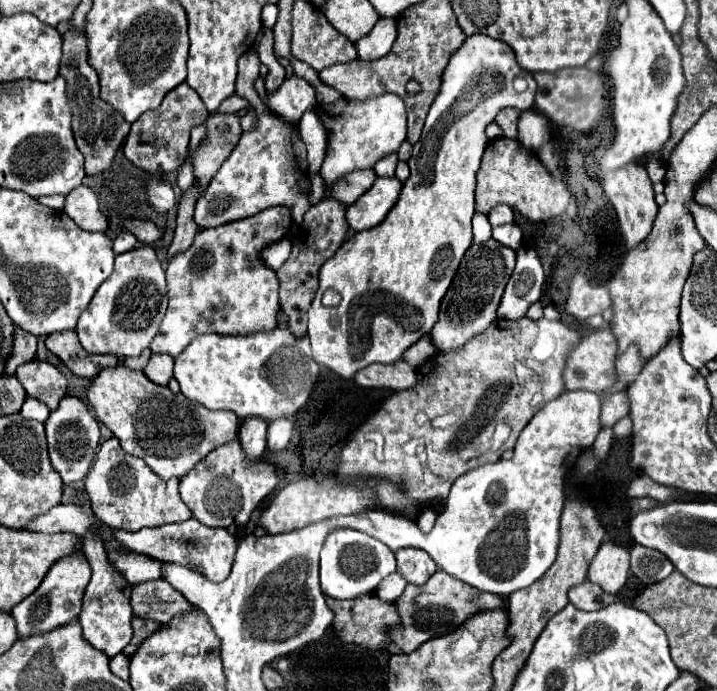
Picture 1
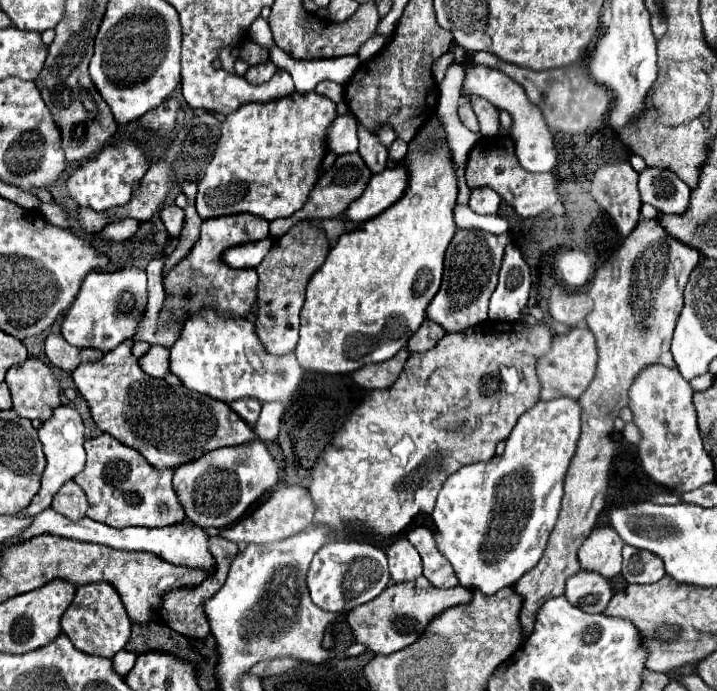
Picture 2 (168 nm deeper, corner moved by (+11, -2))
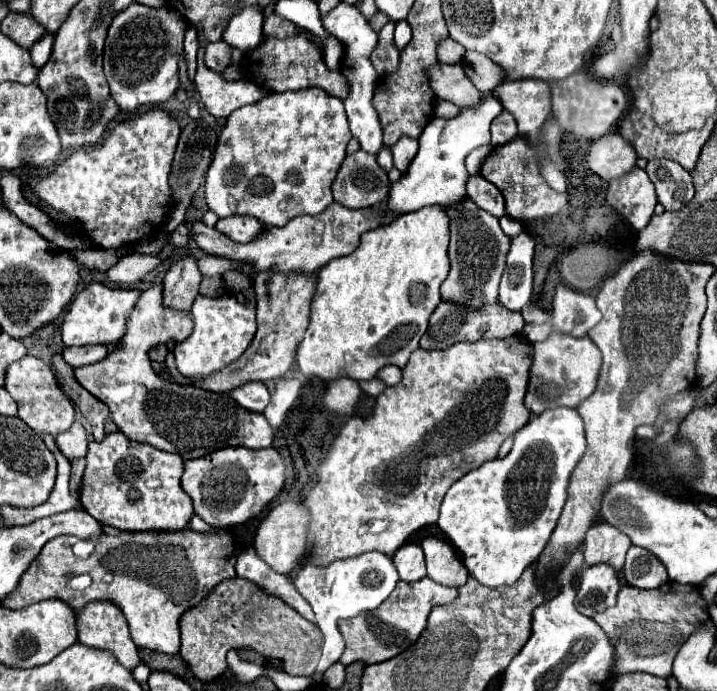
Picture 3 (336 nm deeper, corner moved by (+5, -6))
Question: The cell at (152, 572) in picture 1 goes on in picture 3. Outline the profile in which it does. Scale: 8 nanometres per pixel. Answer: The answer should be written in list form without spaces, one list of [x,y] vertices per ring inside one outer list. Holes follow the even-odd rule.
[[[190,528],[164,530],[164,532],[154,530],[146,534],[120,532],[116,536],[102,534],[96,540],[83,540],[76,536],[58,536],[40,550],[38,558],[24,572],[18,588],[2,602],[2,606],[12,610],[22,610],[34,602],[56,598],[66,602],[74,612],[80,612],[86,604],[94,600],[110,600],[124,612],[130,636],[138,648],[146,648],[162,654],[178,654],[180,616],[186,610],[198,606],[216,584],[236,576],[234,564],[240,552],[242,548],[238,538],[234,538],[232,534],[228,536],[226,528],[218,530],[218,534],[194,532]]]

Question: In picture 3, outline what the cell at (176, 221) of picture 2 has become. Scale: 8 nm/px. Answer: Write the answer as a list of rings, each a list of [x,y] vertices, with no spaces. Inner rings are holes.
[[[332,202],[324,212],[316,216],[298,216],[286,222],[284,226],[266,226],[262,234],[254,242],[238,244],[226,236],[222,236],[216,228],[208,228],[202,222],[192,224],[192,238],[196,244],[206,252],[214,256],[222,256],[234,262],[252,264],[256,272],[274,270],[274,272],[298,272],[304,276],[316,274],[324,264],[328,264],[332,258],[348,256],[354,252],[360,244],[360,236],[368,230],[374,230],[382,224],[386,212],[382,208],[360,208],[360,210],[348,210],[342,208],[338,202]]]

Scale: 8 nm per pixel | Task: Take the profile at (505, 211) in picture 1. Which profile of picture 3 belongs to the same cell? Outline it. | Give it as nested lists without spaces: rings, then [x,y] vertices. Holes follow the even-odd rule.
[[[470,176],[466,182],[466,194],[486,212],[494,214],[494,216],[504,216],[504,198],[500,194],[500,190],[486,182],[486,178],[478,176]]]

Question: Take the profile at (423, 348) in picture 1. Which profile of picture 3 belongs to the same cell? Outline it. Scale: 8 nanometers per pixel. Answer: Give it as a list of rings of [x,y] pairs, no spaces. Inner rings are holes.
[[[440,302],[430,318],[426,336],[420,340],[420,348],[426,350],[444,350],[456,342],[476,342],[480,338],[510,338],[522,332],[524,318],[520,312],[510,312],[500,306],[500,302],[482,306],[482,310],[470,310],[470,306],[458,306],[454,302]]]

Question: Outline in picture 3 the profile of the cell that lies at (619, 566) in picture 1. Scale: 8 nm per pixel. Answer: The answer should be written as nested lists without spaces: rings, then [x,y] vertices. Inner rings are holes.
[[[604,520],[594,522],[584,538],[584,562],[586,564],[612,564],[616,570],[624,566],[626,550],[630,548],[630,538],[618,528]]]

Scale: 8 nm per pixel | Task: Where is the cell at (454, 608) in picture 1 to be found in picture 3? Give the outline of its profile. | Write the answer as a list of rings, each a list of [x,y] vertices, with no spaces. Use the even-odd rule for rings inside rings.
[[[428,576],[418,582],[410,582],[410,584],[398,582],[398,586],[392,590],[390,598],[386,598],[386,602],[382,602],[382,606],[378,606],[378,610],[358,614],[350,620],[338,622],[338,630],[346,642],[340,662],[344,666],[358,662],[358,660],[364,664],[376,664],[376,662],[384,662],[384,660],[398,656],[400,652],[404,652],[408,646],[412,646],[418,640],[420,632],[426,628],[430,610],[436,604],[452,602],[456,598],[456,594],[458,592],[454,588],[446,588],[446,586],[430,580]]]

